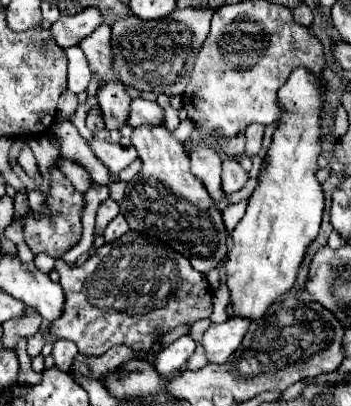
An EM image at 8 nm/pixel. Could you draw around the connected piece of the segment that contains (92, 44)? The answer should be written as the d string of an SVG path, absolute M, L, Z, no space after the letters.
M102 25L80 41L80 47L88 59L92 75L96 75L100 87L108 81L120 81L118 71L114 71L114 53L110 47L110 27Z

